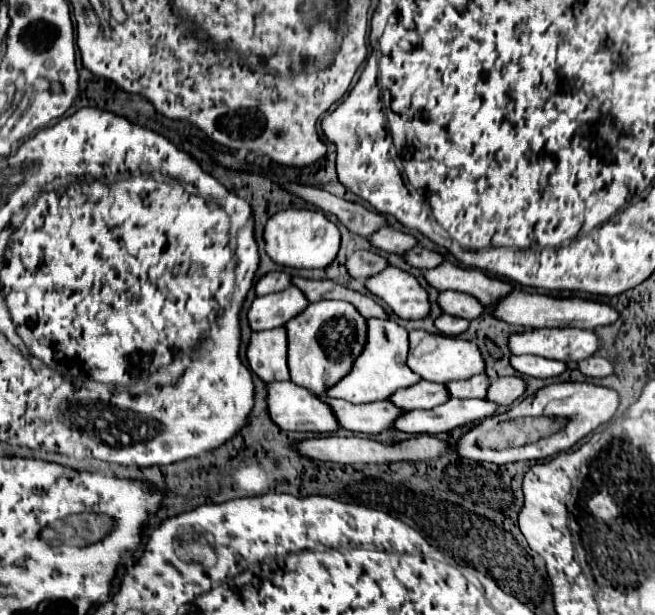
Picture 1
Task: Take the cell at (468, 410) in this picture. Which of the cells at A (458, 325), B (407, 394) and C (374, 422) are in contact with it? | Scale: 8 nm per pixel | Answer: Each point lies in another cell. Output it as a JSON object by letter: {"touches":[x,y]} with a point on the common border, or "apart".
{"A":"apart","B":{"touches":[426,409]},"C":{"touches":[396,418]}}

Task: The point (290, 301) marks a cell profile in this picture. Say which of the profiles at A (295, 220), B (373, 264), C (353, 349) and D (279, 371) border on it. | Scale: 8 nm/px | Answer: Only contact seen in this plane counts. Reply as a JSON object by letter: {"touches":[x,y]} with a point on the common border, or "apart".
{"A":"apart","B":"apart","C":{"touches":[297,314]},"D":{"touches":[268,329]}}

